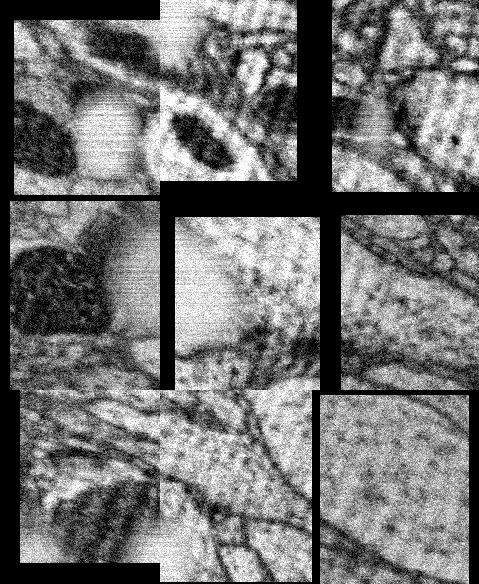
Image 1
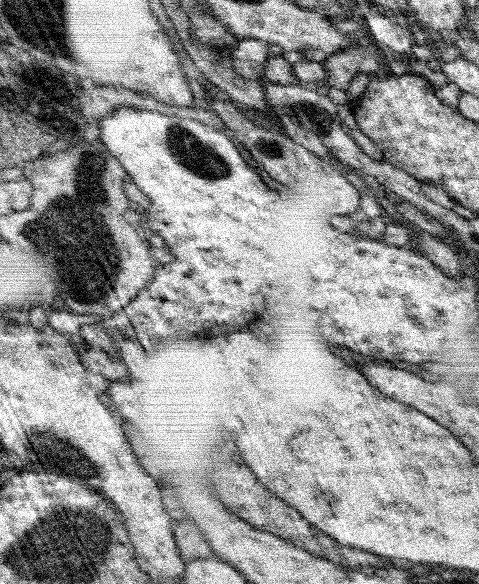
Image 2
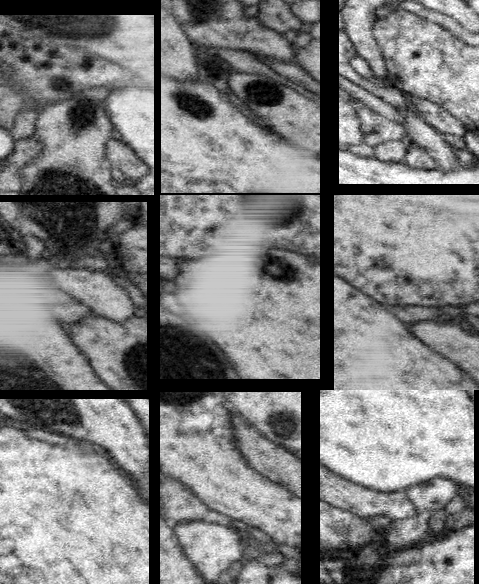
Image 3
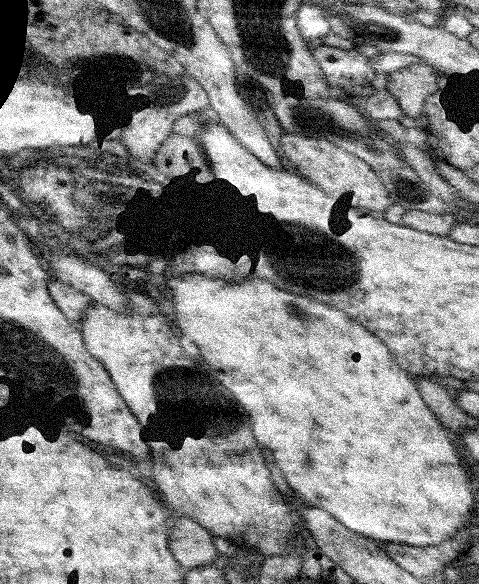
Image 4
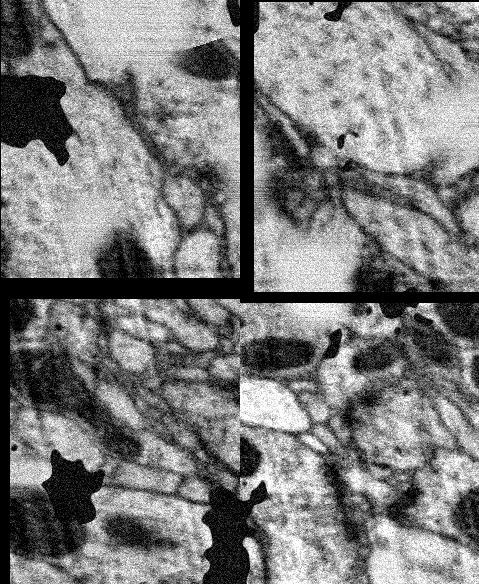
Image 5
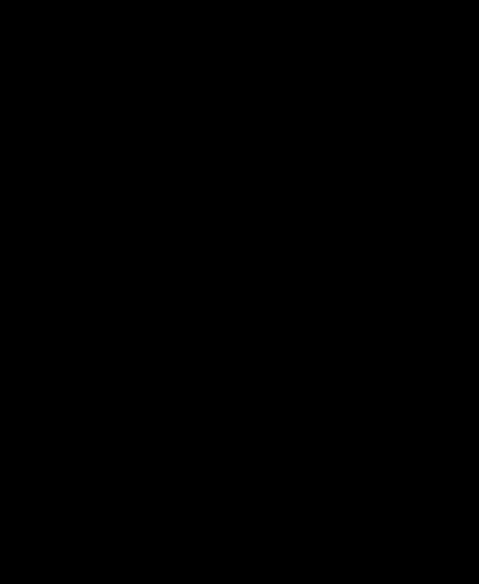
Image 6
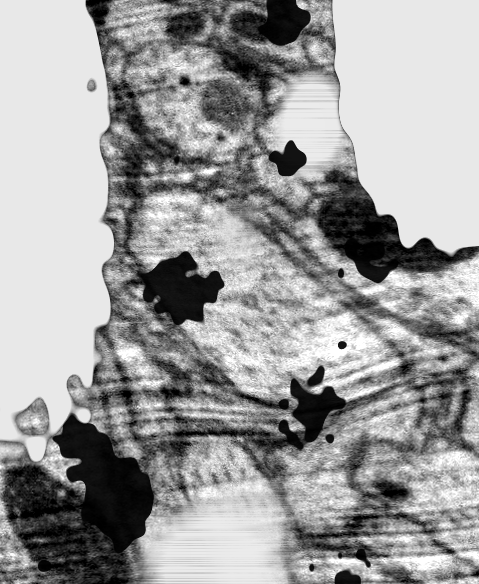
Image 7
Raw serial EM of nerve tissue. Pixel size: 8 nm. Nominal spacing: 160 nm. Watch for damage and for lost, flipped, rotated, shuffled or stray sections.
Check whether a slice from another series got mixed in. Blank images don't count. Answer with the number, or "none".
none

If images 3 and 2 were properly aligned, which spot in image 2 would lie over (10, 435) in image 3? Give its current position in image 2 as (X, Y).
(13, 465)

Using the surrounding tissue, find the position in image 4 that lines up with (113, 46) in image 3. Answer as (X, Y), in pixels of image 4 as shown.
(189, 59)

